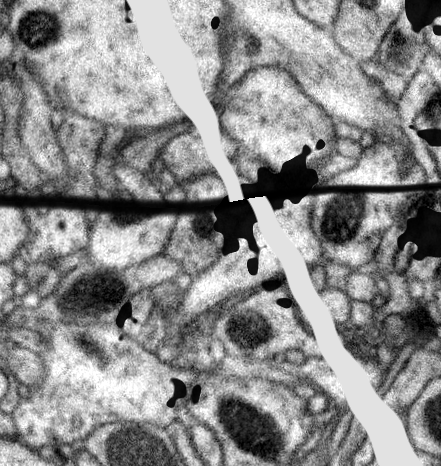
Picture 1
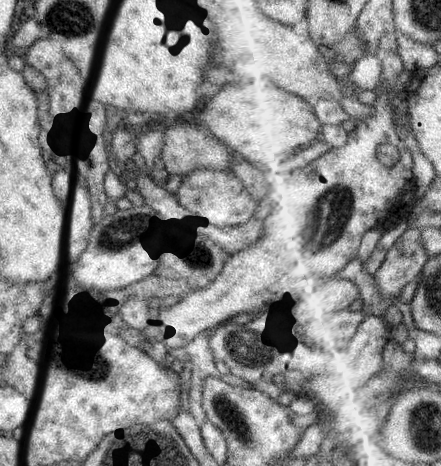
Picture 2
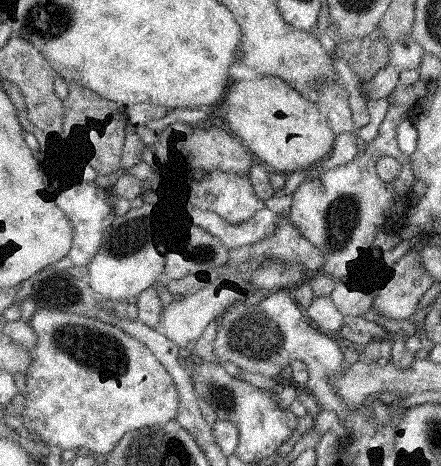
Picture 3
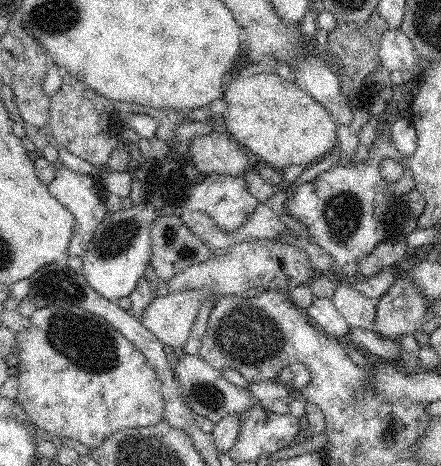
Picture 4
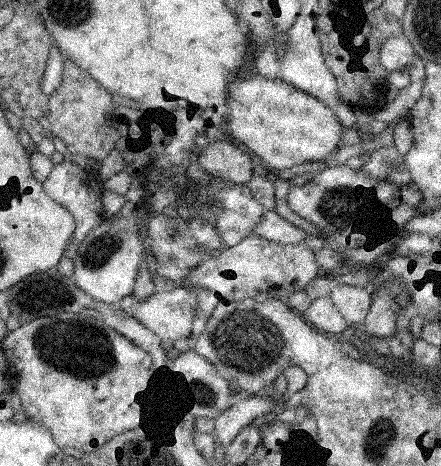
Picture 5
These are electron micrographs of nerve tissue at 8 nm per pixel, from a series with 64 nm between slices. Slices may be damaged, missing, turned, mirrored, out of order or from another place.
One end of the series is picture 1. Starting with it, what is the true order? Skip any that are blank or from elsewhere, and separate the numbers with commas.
1, 2, 3, 4, 5

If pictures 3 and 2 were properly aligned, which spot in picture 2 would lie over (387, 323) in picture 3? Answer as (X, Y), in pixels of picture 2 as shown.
(375, 312)

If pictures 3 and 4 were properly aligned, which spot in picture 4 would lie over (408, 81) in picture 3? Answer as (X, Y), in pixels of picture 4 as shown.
(403, 79)

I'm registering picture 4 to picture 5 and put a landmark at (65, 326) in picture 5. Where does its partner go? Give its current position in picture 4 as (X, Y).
(71, 320)

